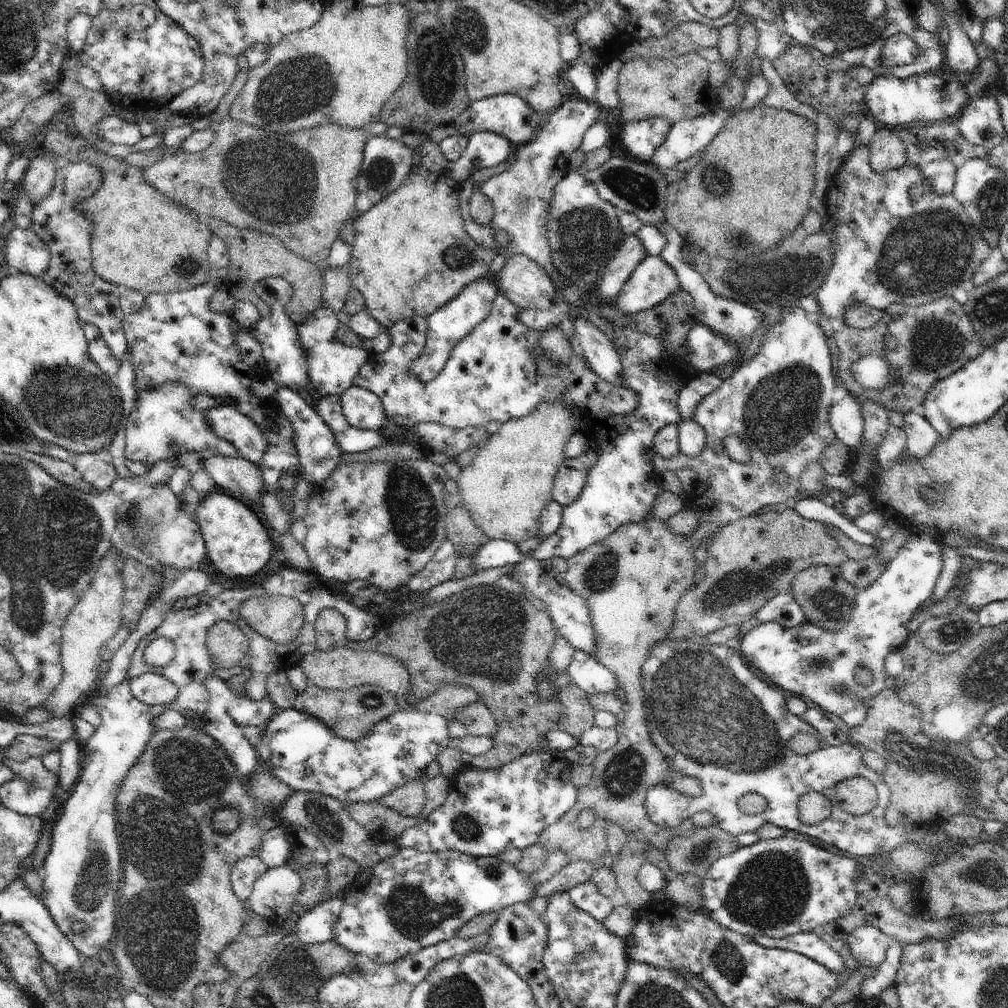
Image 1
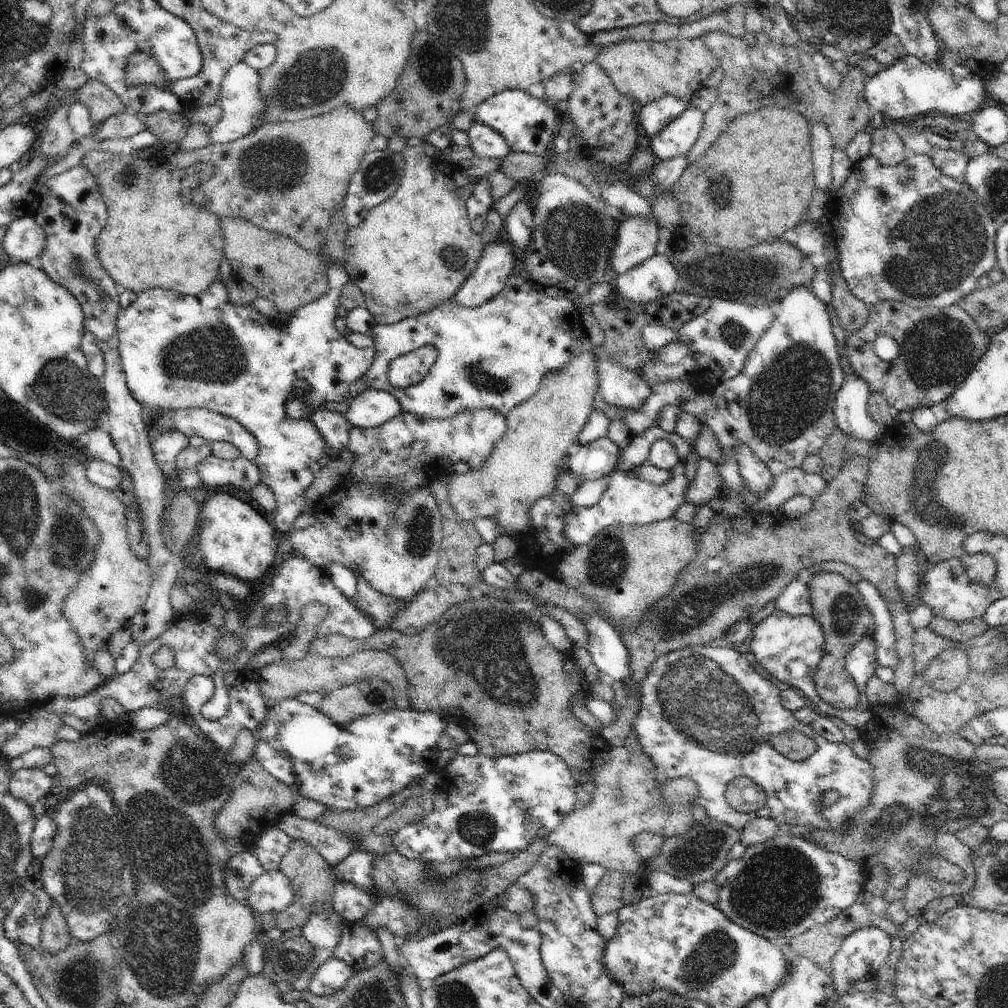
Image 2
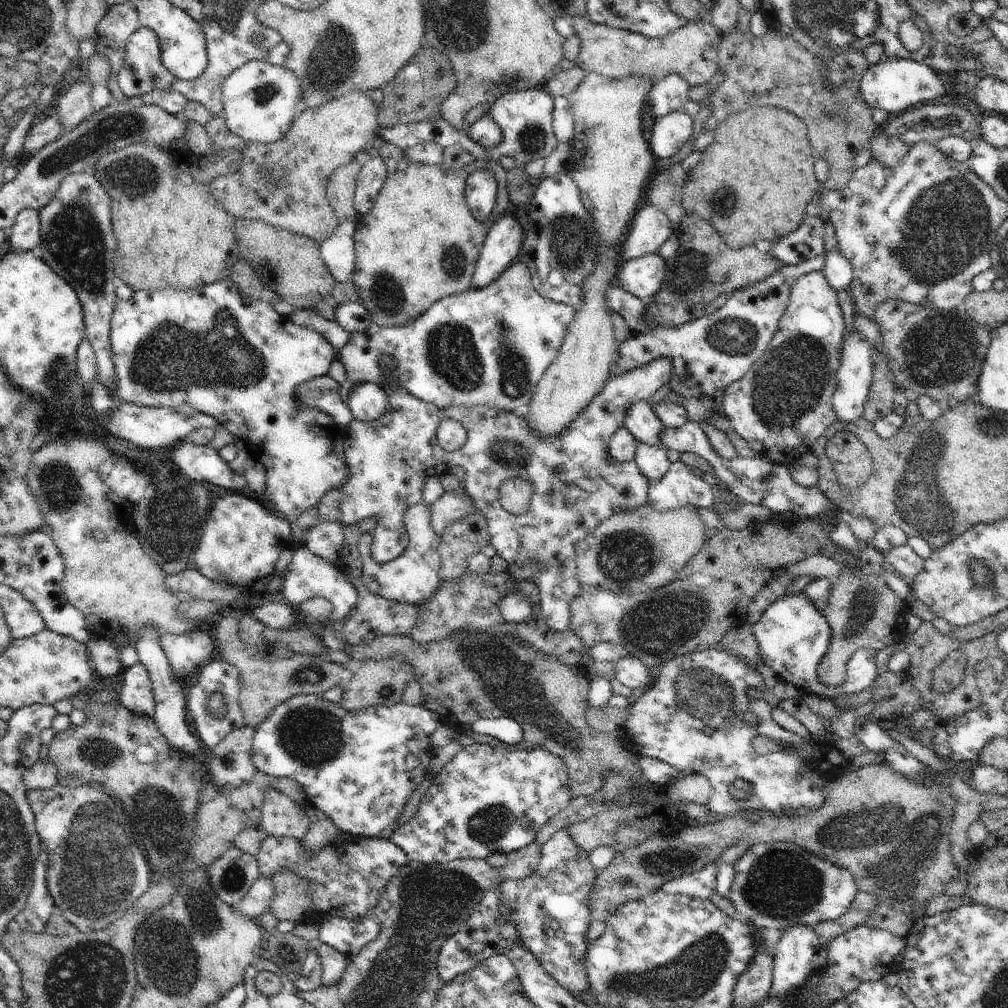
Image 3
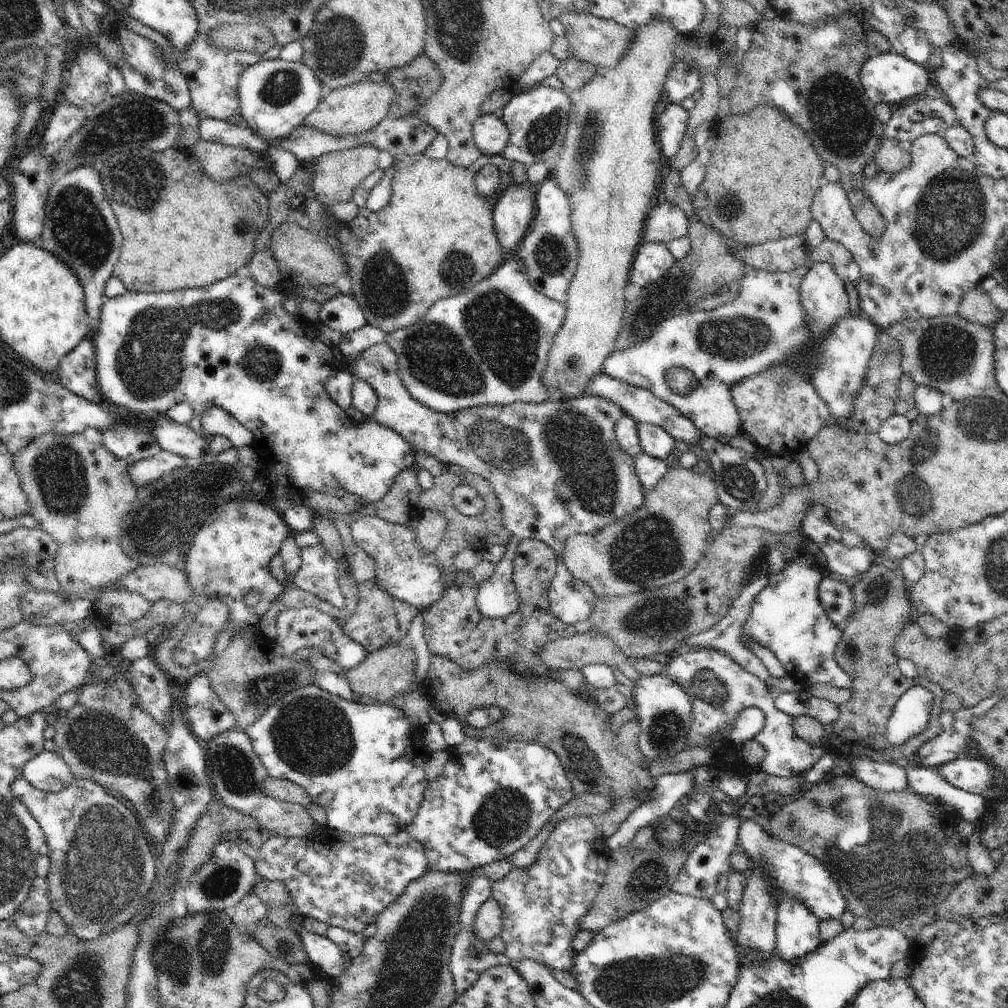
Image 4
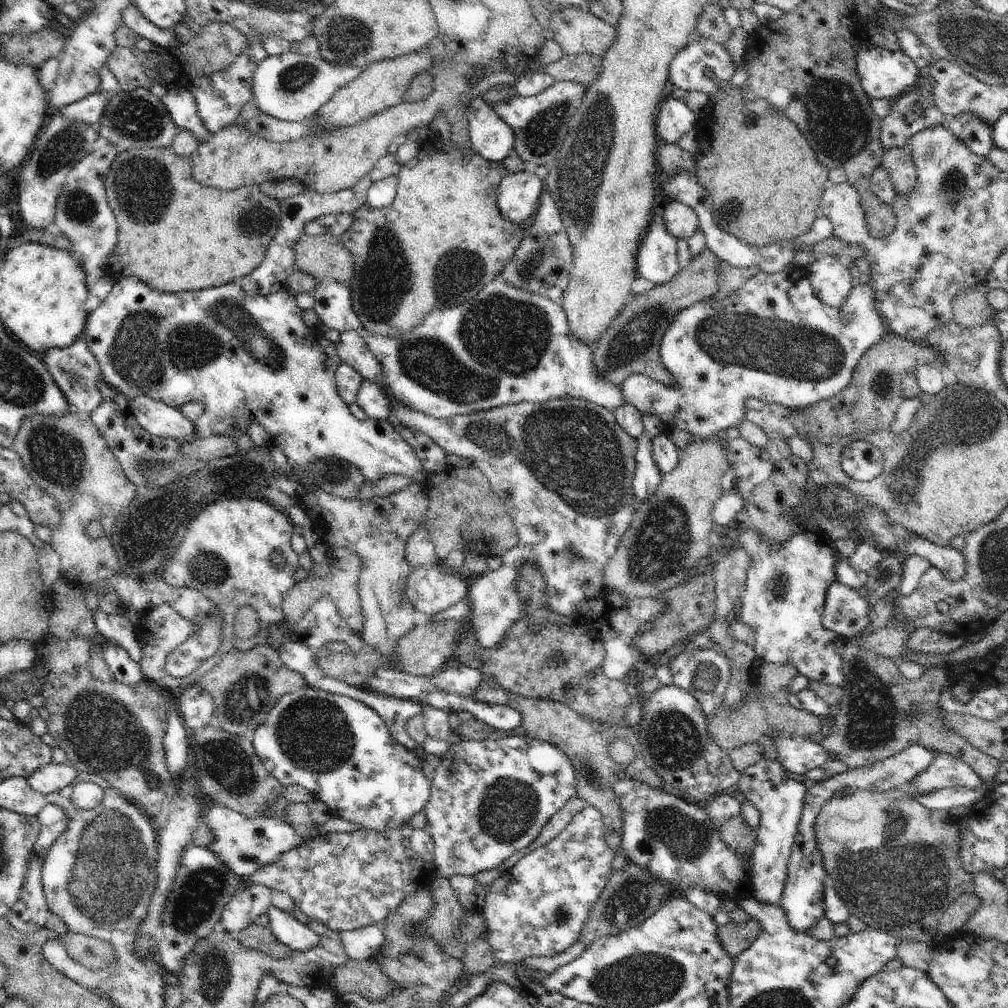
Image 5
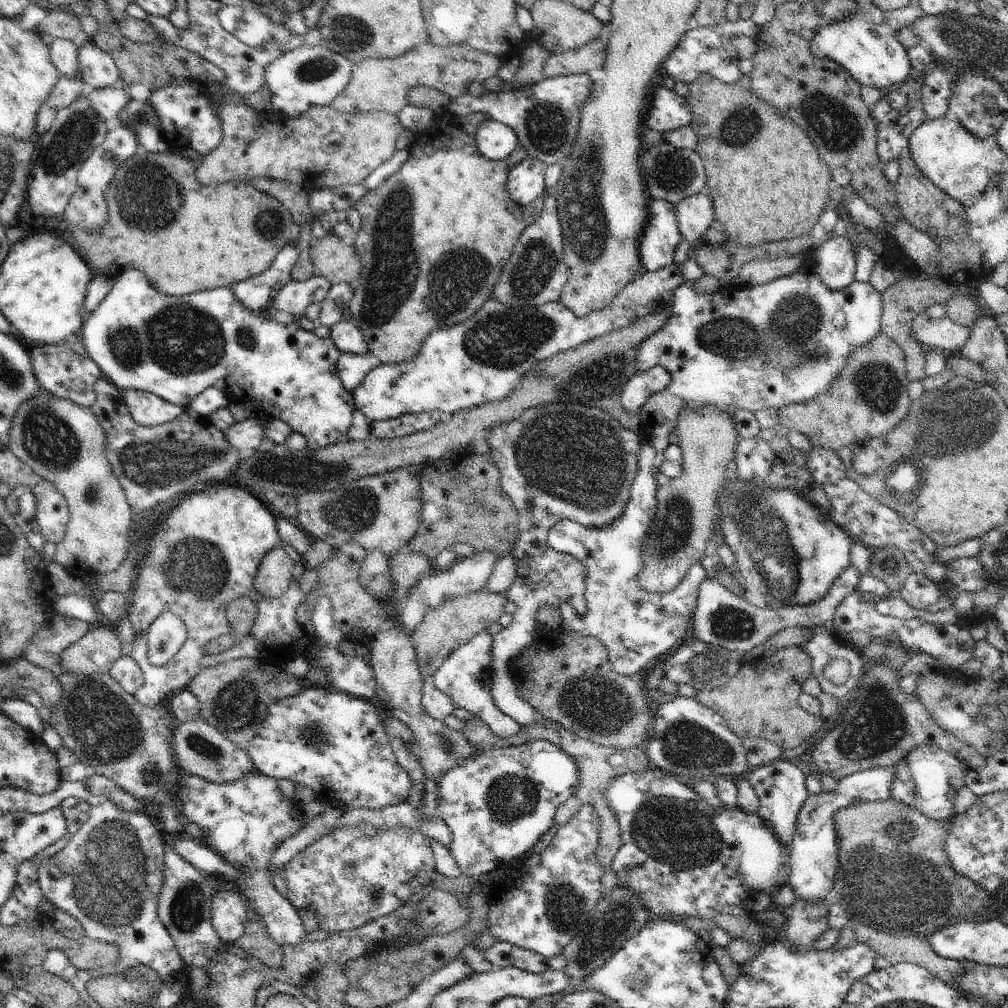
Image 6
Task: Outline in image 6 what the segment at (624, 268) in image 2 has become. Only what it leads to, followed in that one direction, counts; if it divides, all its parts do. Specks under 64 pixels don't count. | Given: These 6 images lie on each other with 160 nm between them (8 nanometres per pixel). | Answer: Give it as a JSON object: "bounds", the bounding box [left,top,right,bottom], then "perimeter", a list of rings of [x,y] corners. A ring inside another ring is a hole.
{"bounds":[675,190,716,244],"perimeter":[[[706,190],[685,198],[675,207],[683,240],[691,244],[699,242],[710,227],[716,226],[713,196]]]}

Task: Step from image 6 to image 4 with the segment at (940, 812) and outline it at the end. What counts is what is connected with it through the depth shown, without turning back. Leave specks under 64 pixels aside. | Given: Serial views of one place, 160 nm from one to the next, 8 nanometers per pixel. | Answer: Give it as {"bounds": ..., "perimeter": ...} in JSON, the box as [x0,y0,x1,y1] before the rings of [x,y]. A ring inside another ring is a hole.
{"bounds":[936,756,993,795],"perimeter":[[[958,756],[936,769],[946,782],[969,793],[980,795],[982,791],[993,787],[989,766],[980,759]]]}

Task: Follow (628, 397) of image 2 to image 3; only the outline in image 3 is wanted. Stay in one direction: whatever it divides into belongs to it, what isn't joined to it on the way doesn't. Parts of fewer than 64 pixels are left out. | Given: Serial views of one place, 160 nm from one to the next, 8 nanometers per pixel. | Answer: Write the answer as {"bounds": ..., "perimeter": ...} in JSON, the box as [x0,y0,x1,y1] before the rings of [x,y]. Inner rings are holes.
{"bounds":[623,399,664,446],"perimeter":[[[644,399],[632,405],[626,413],[623,426],[626,427],[638,441],[648,446],[664,446],[661,439],[663,422],[652,408],[652,402]]]}

